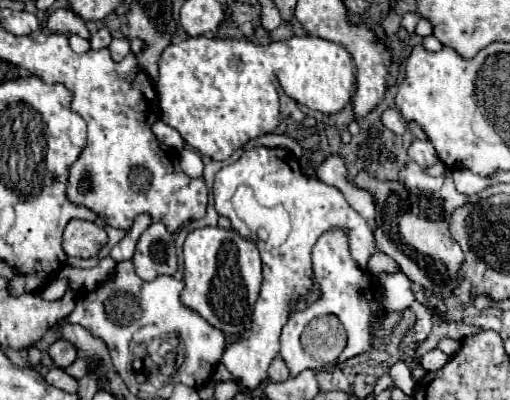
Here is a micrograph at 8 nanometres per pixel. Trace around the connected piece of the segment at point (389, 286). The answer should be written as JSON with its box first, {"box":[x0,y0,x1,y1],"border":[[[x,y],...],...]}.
{"box":[376,273,416,311],"border":[[[404,273],[396,275],[376,275],[376,279],[382,285],[382,303],[386,311],[402,311],[408,309],[412,303],[416,303],[414,293],[410,291],[410,281]]]}

